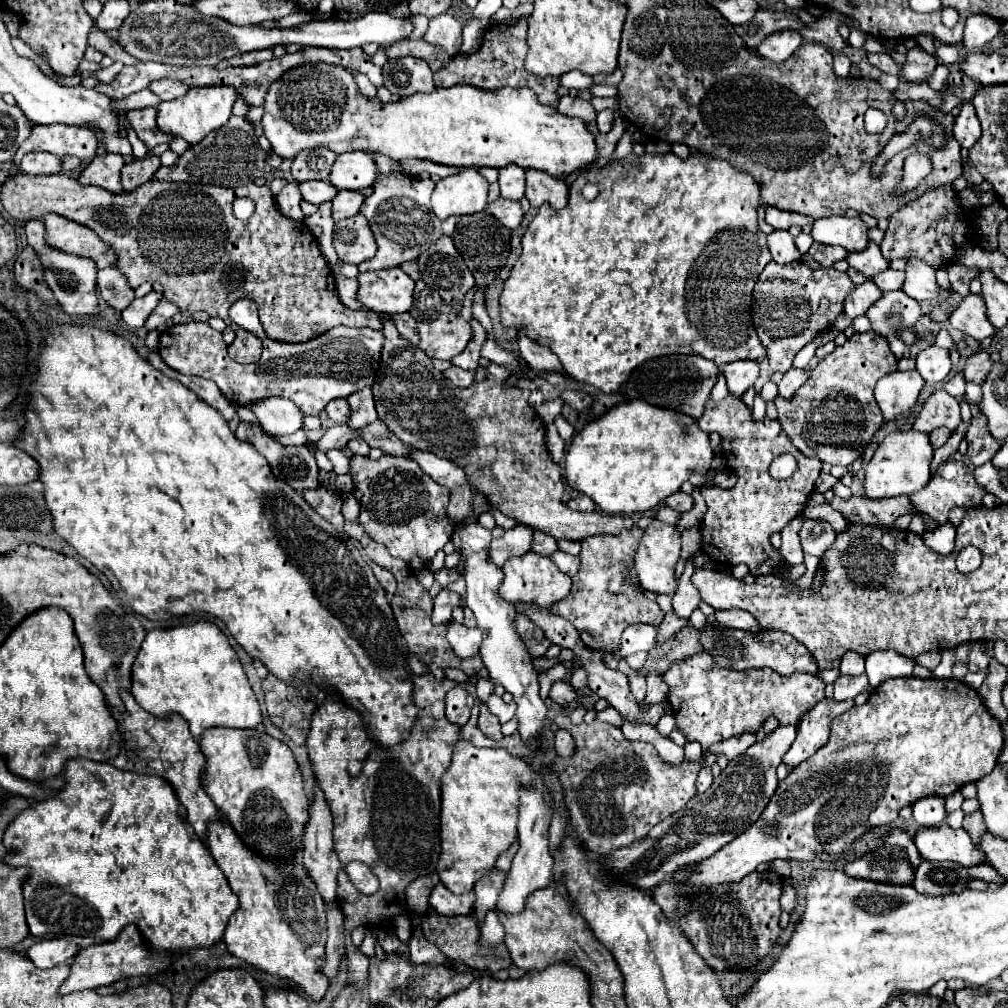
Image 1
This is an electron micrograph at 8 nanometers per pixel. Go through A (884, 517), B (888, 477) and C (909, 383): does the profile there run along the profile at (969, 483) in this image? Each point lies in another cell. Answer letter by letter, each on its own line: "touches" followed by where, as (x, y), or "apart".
A: touches (912, 505)
B: touches (922, 487)
C: apart

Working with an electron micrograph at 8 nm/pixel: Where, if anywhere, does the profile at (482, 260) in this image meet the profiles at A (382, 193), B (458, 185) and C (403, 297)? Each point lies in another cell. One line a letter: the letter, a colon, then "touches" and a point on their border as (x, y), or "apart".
A: touches (455, 225)
B: touches (471, 213)
C: apart

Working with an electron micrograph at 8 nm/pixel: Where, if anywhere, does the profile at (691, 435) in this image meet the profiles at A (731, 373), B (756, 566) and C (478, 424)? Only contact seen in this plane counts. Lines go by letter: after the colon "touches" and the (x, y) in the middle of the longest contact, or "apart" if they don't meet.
A: apart
B: touches (701, 428)
C: touches (614, 513)

